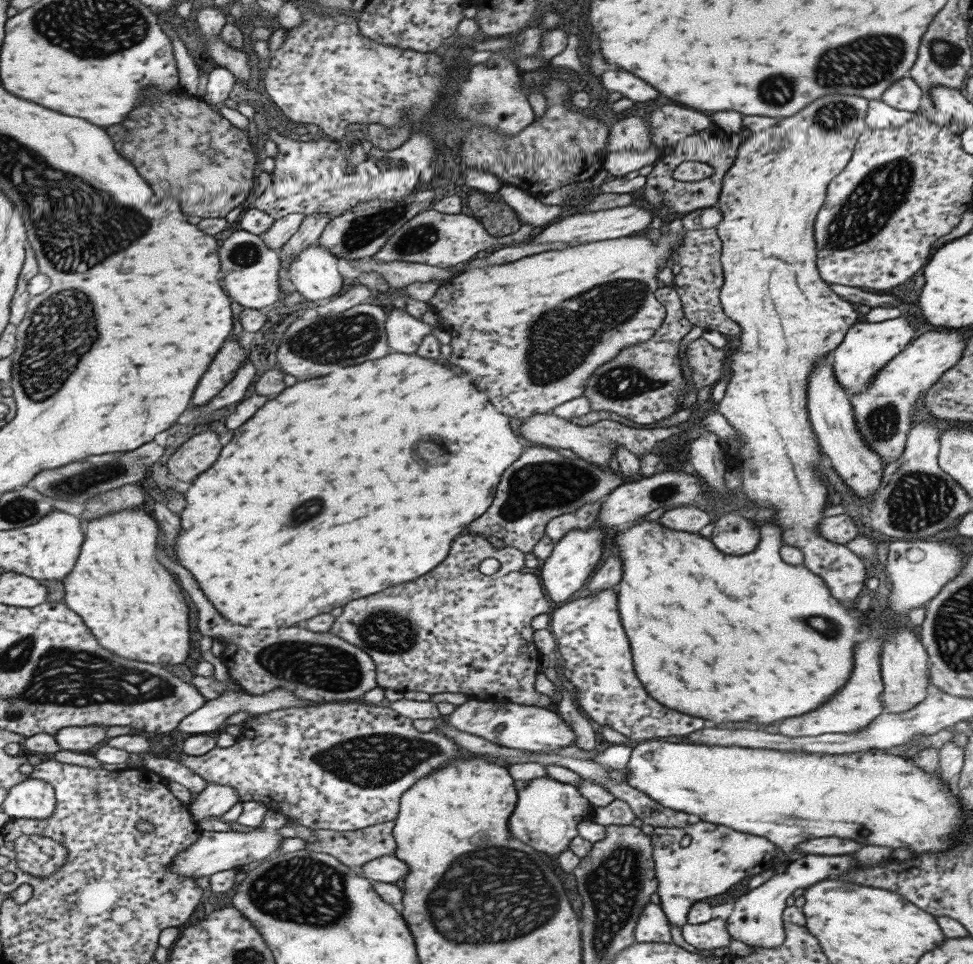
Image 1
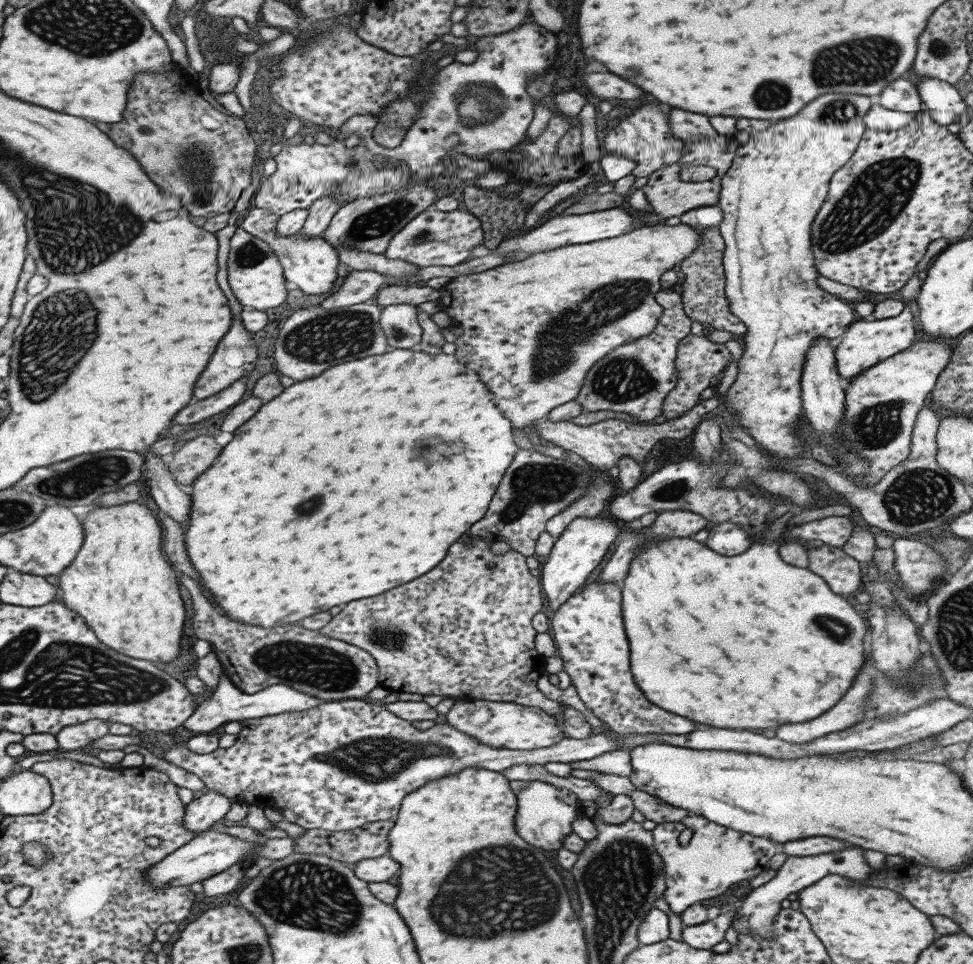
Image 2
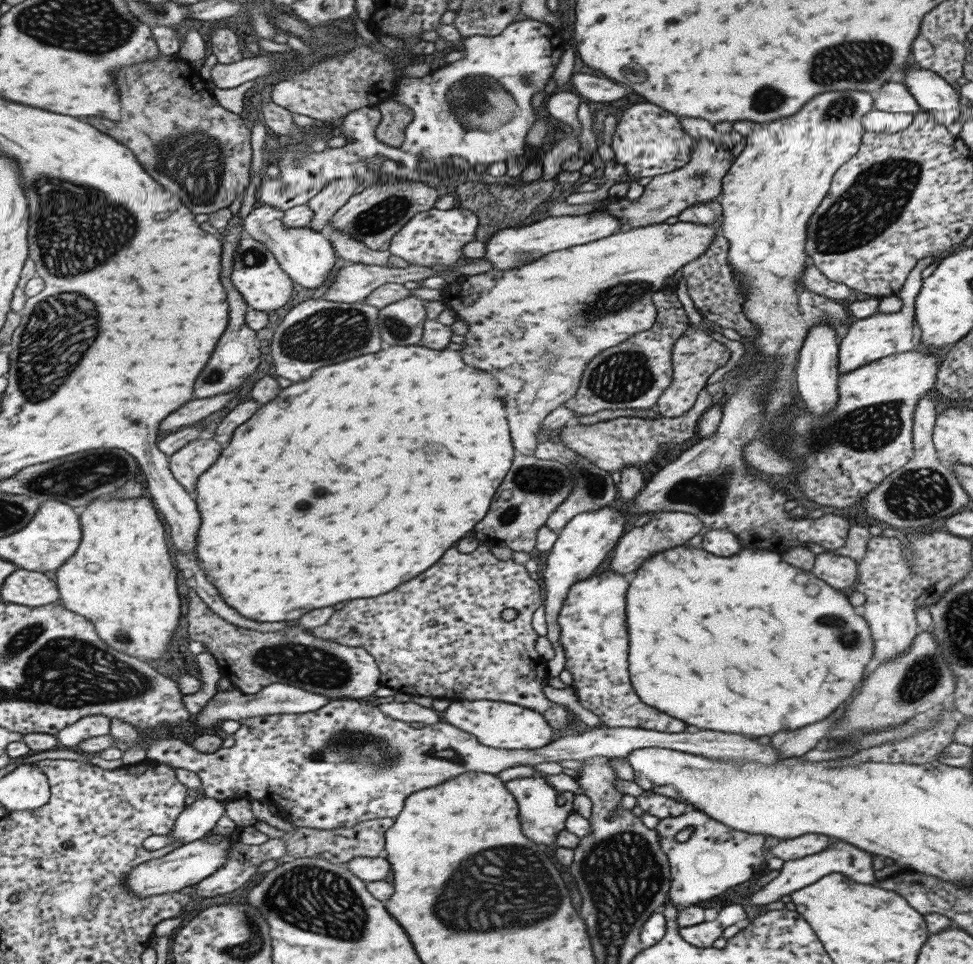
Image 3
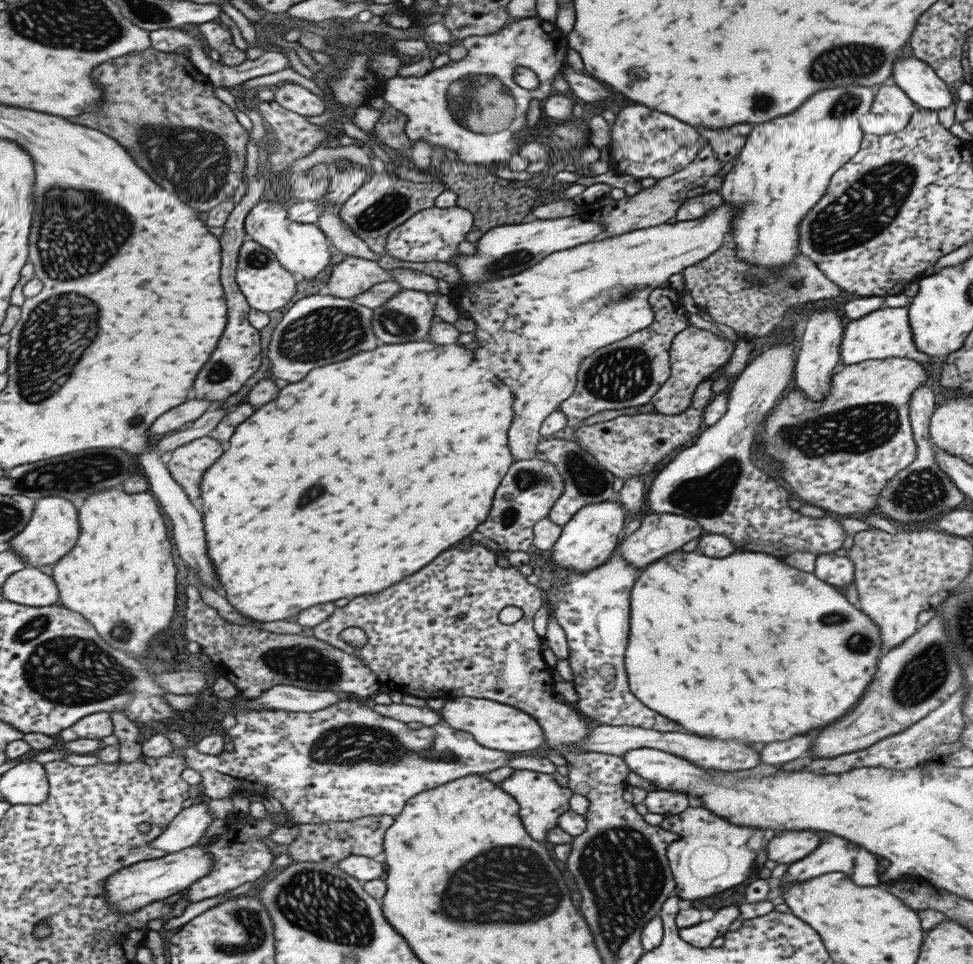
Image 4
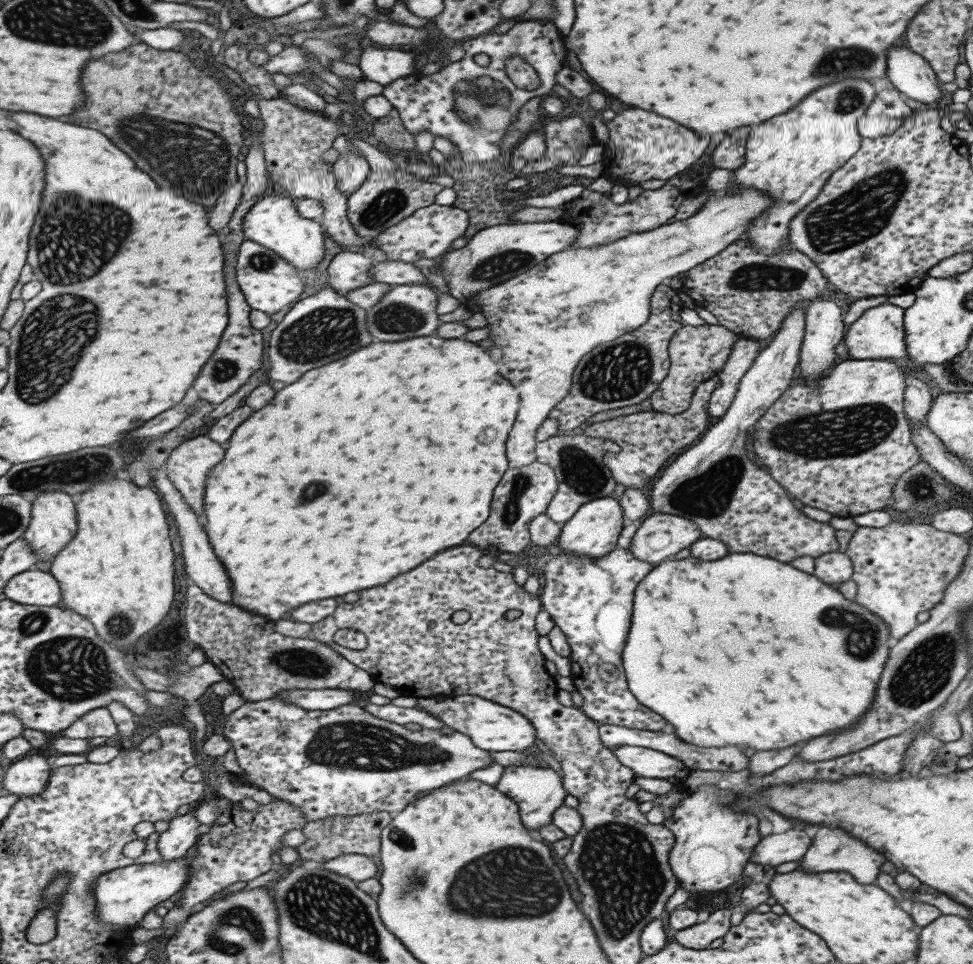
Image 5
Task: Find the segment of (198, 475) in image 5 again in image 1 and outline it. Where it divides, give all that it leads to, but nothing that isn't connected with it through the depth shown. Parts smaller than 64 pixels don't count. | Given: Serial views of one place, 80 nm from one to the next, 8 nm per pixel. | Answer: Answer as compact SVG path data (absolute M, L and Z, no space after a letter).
M205 431L183 442L167 460L167 471L181 482L192 482L215 462L219 454L218 435Z

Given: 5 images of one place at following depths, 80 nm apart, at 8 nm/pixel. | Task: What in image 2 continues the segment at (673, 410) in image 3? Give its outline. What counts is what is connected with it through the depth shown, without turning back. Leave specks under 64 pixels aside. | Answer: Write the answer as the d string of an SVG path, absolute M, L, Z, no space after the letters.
M691 333L684 336L678 342L674 358L677 380L675 386L667 392L663 399L662 415L667 419L674 419L695 405L698 402L699 393L711 387L709 380L714 376L721 376L721 372L729 362L729 356L730 353L723 343L710 342L705 336L696 336Z

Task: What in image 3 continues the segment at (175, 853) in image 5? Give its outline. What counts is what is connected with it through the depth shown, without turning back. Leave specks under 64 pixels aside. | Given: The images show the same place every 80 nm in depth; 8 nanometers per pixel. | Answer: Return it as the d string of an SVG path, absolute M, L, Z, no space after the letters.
M205 796L185 805L175 817L172 829L164 835L148 836L142 842L143 848L157 850L174 840L181 845L187 844L209 834L215 822L224 815L225 802L227 800L215 800Z

